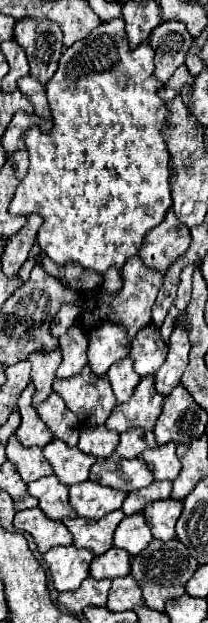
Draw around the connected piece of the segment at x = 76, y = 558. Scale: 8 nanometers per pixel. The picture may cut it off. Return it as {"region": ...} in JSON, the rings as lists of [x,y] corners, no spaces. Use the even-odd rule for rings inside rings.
{"region":[[[73,545],[55,547],[43,555],[57,591],[75,591],[89,575],[93,557],[95,555],[91,551],[77,549]]]}

